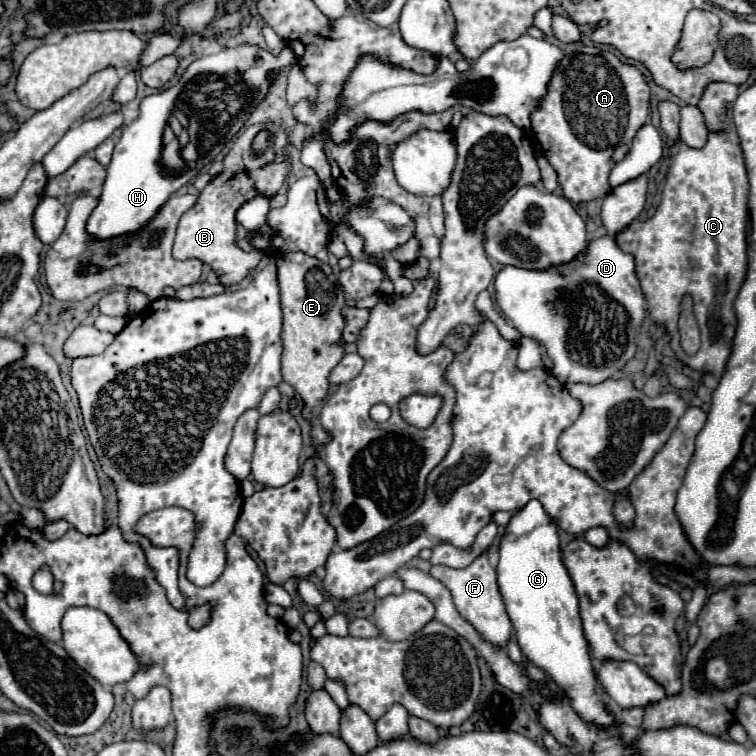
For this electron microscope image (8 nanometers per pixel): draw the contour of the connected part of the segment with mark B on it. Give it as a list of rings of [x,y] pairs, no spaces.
[[[256,124],[246,128],[238,140],[234,142],[234,146],[230,148],[230,152],[224,158],[224,172],[216,176],[216,180],[212,180],[200,194],[196,204],[182,214],[180,224],[178,224],[178,234],[176,234],[176,242],[174,242],[174,250],[172,256],[176,260],[187,260],[198,258],[202,262],[206,262],[220,278],[220,284],[224,288],[230,288],[234,284],[240,284],[250,272],[254,272],[262,260],[262,254],[258,250],[252,252],[242,252],[236,244],[234,244],[234,230],[236,230],[236,210],[250,200],[256,194],[262,194],[266,198],[274,196],[288,172],[290,172],[290,164],[282,162],[282,164],[272,164],[274,160],[274,152],[272,148],[266,150],[262,156],[254,156],[250,152],[250,144],[252,138],[258,130],[268,128],[274,130],[274,124]]]

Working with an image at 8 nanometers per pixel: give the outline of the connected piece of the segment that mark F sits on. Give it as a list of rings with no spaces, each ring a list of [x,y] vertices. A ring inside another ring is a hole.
[[[482,552],[470,566],[466,568],[450,568],[450,566],[432,566],[430,574],[440,580],[454,596],[456,610],[494,646],[504,648],[508,638],[512,636],[514,628],[506,614],[500,590],[496,586],[496,570],[488,562],[488,554]]]

